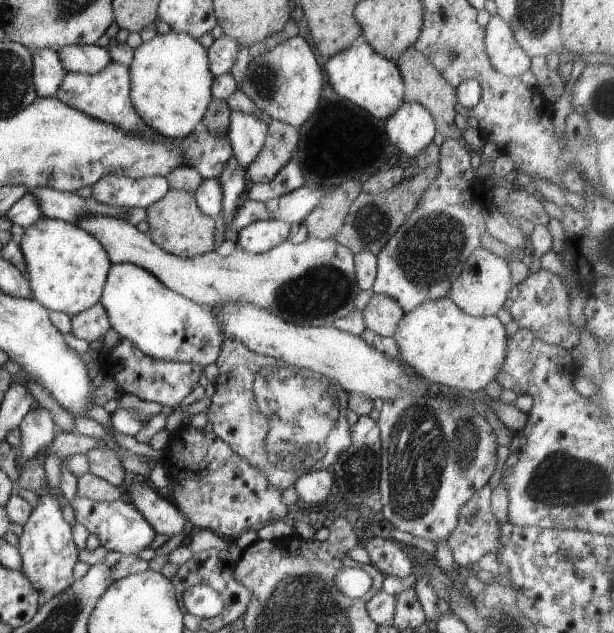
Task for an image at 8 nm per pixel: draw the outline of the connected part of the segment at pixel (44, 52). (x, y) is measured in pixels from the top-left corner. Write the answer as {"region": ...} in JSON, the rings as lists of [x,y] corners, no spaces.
{"region":[[[51,49],[33,50],[33,86],[39,98],[55,97],[67,71],[57,53]]]}

